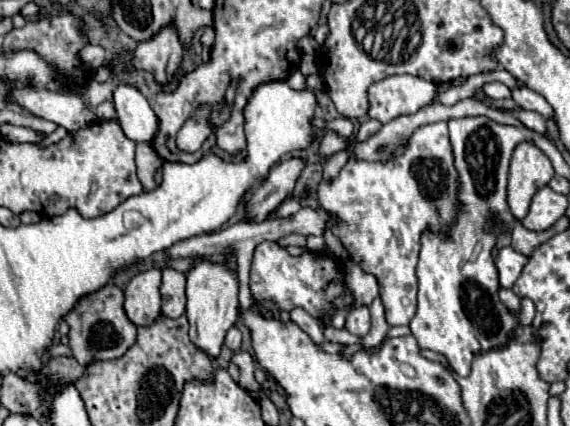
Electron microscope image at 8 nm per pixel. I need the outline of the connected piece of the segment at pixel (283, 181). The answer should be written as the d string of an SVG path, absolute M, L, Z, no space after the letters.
M289 158L285 162L279 162L271 168L267 180L259 186L257 192L253 192L247 208L247 220L261 222L269 218L269 214L283 202L295 188L297 178L301 176L305 168L303 158Z

